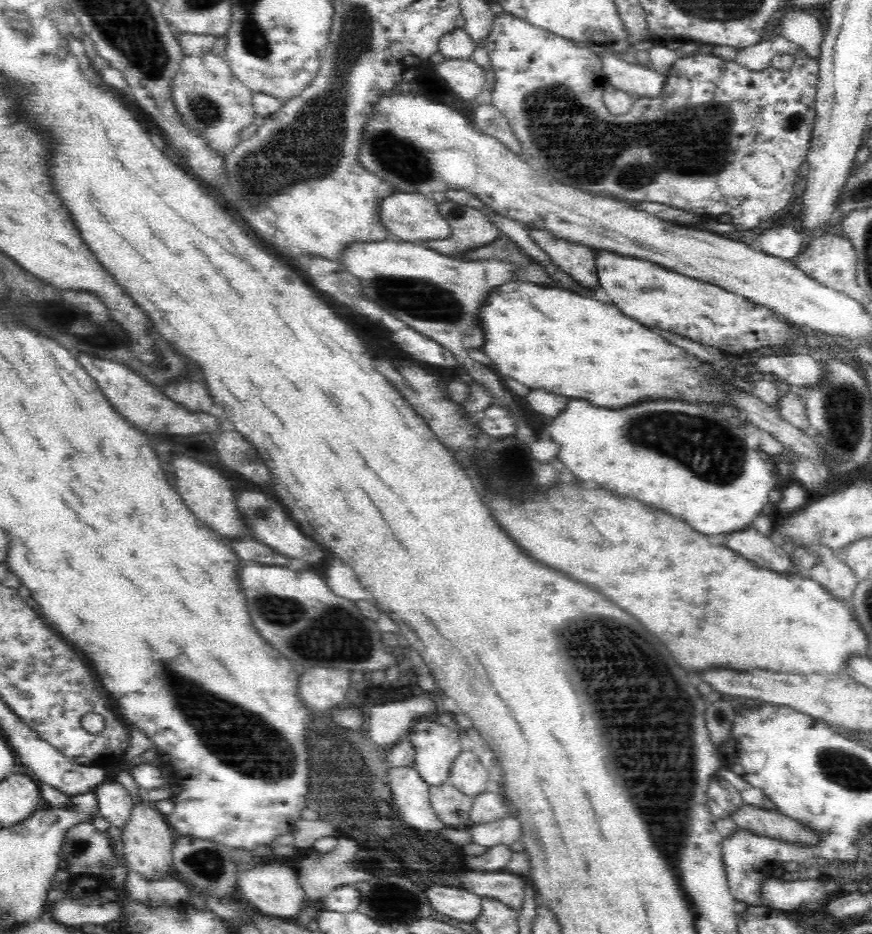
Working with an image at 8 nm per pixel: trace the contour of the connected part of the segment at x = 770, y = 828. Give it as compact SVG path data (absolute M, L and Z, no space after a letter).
M742 803L732 814L738 828L760 838L772 838L784 845L803 849L817 849L823 842L820 829L800 824L797 820L784 816L778 810L766 810L758 806Z

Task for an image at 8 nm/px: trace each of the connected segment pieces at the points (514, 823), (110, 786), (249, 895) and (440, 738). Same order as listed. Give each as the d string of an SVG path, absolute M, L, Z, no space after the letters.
M509 815L493 823L470 823L466 829L470 832L473 844L488 848L498 845L509 846L521 841L522 836L519 818Z
M110 778L95 787L95 802L98 802L99 815L111 825L122 829L130 817L133 798L123 785Z
M288 861L266 866L256 865L250 870L244 870L239 874L237 883L241 896L246 898L246 903L260 914L292 917L303 912L306 905L305 894L300 887L296 869Z
M420 721L407 737L415 747L413 766L431 786L448 782L454 759L462 751L455 727L434 721Z

